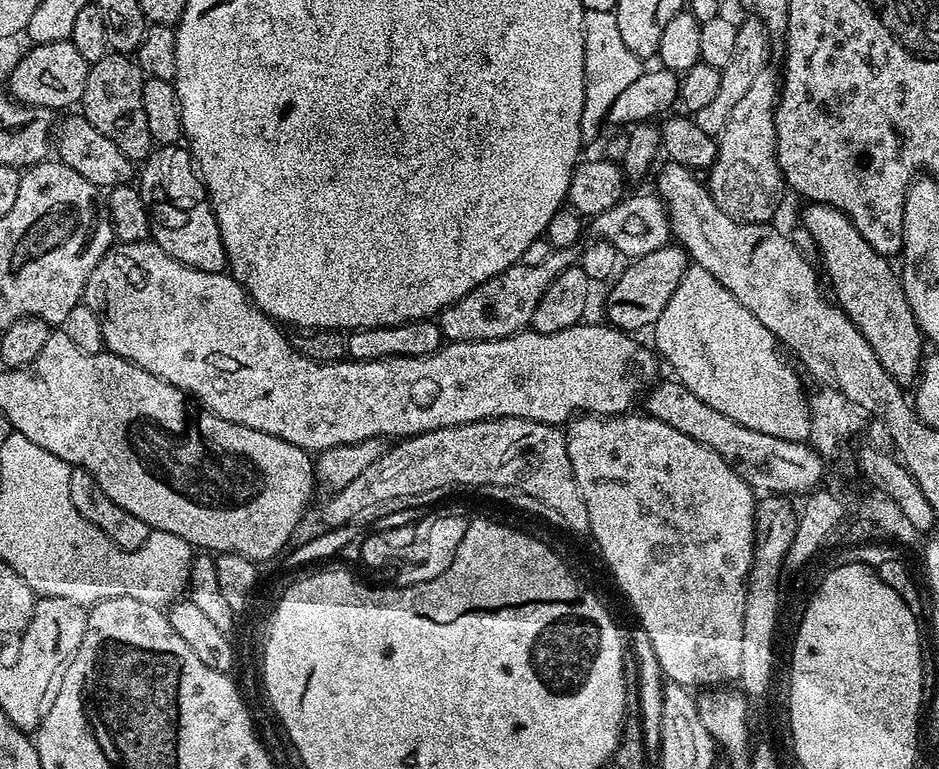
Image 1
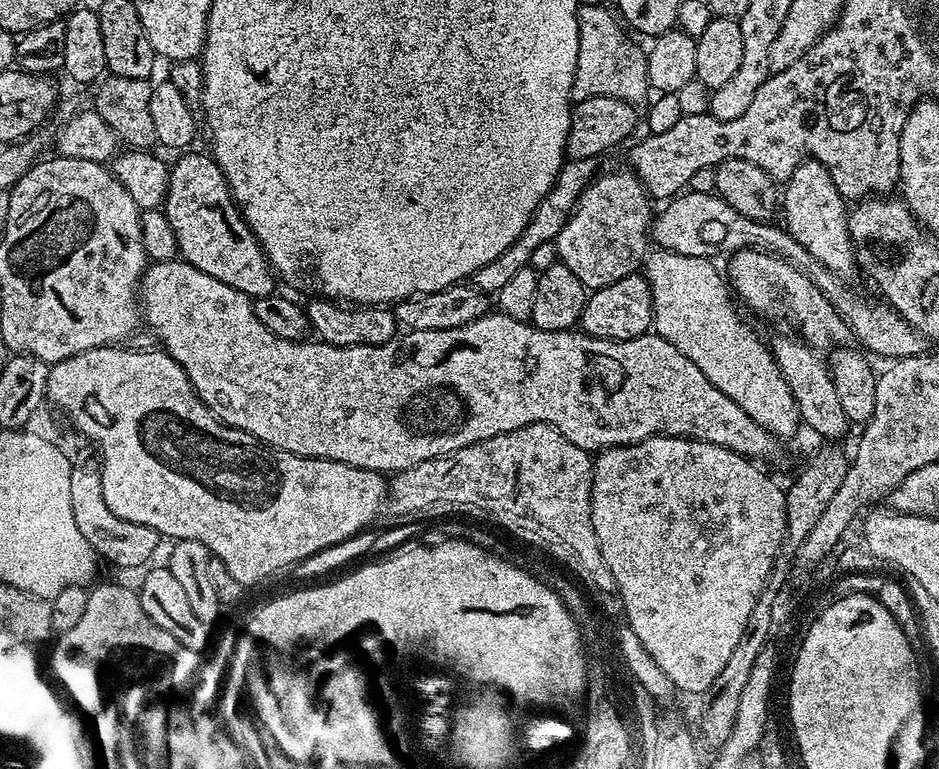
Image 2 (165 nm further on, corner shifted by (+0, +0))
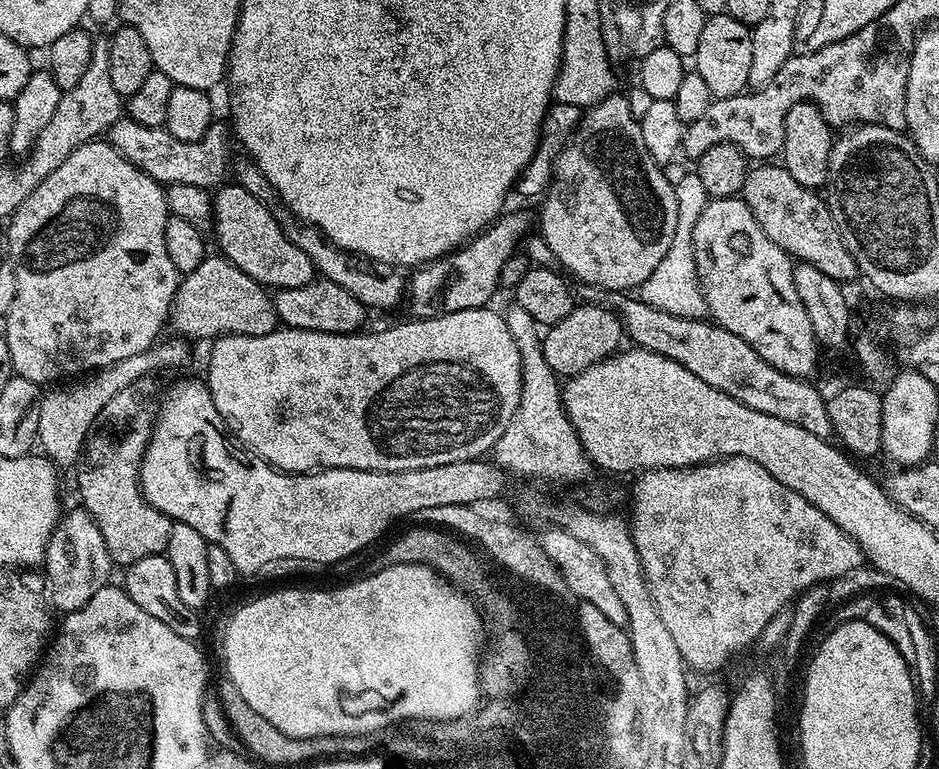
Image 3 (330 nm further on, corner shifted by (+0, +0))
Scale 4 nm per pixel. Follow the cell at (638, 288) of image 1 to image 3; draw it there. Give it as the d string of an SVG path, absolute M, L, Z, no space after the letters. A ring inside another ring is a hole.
M580 302L572 307L566 318L562 318L562 322L551 325L543 333L544 357L557 377L571 378L613 355L621 347L620 339L623 341L625 336L624 322L613 309Z

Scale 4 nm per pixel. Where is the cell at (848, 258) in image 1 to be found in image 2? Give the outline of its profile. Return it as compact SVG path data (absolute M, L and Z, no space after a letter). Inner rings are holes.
M811 158L803 160L796 167L794 174L782 188L782 219L783 227L795 240L802 242L806 250L822 266L826 266L831 272L837 272L840 276L848 278L853 271L857 271L856 251L850 238L848 229L849 205L842 194L838 194L838 186L830 178L830 170L822 166L822 162Z

